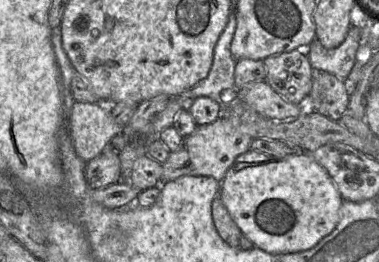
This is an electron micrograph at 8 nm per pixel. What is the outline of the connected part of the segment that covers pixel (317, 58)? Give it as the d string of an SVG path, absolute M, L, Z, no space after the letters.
M354 21L345 40L338 47L326 49L315 38L305 51L314 72L327 72L344 81L356 62L359 45L360 24Z

